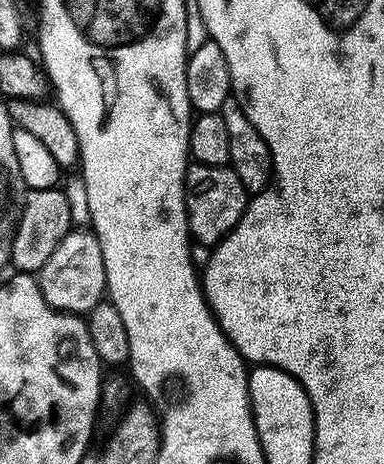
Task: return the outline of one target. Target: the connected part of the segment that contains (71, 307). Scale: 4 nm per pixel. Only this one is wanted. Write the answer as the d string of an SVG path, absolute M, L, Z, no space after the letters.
M73 231L66 235L62 247L50 255L50 263L40 270L38 280L46 303L58 313L89 315L99 304L104 303L108 292L106 259L95 232Z

